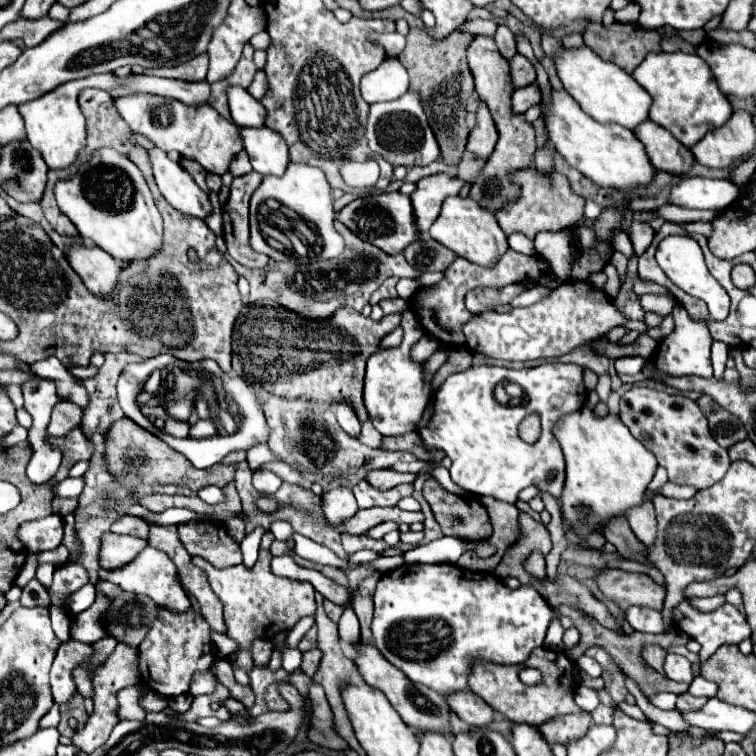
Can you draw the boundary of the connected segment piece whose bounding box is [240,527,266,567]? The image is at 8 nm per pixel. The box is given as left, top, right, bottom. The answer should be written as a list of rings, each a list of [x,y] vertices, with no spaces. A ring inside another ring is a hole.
[[[256,527],[254,531],[246,533],[246,537],[242,539],[240,547],[242,547],[242,553],[244,553],[244,565],[246,567],[252,567],[256,563],[256,557],[258,557],[258,547],[260,547],[260,539],[264,535],[264,527]]]

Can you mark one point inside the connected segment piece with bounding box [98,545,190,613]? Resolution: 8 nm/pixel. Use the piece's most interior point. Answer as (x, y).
(152, 573)

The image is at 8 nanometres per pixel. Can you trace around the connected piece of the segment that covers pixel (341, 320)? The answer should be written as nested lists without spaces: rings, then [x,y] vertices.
[[[274,301],[268,305],[258,303],[246,303],[234,323],[232,331],[232,367],[236,375],[246,379],[246,383],[252,383],[252,387],[258,387],[260,391],[286,397],[286,399],[314,399],[318,403],[348,403],[360,423],[368,421],[368,413],[362,403],[362,381],[364,381],[364,369],[366,359],[378,349],[378,343],[388,331],[394,331],[400,325],[400,313],[386,315],[380,321],[374,321],[370,317],[362,317],[352,307],[340,307],[332,317],[328,319],[306,319],[294,311],[286,311],[286,307],[278,307]]]

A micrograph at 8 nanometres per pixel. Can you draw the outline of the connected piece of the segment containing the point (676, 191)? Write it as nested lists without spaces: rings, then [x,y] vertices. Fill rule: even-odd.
[[[686,177],[670,189],[670,203],[688,209],[720,209],[728,207],[738,197],[738,187],[732,181]]]

